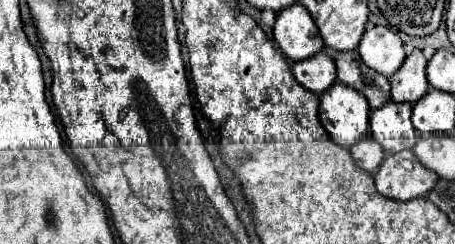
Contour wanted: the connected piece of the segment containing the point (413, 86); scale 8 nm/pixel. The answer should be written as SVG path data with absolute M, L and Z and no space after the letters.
M413 50L403 66L389 78L391 84L391 100L393 102L409 102L415 104L423 94L427 94L429 84L425 80L425 66L427 58L421 50Z

